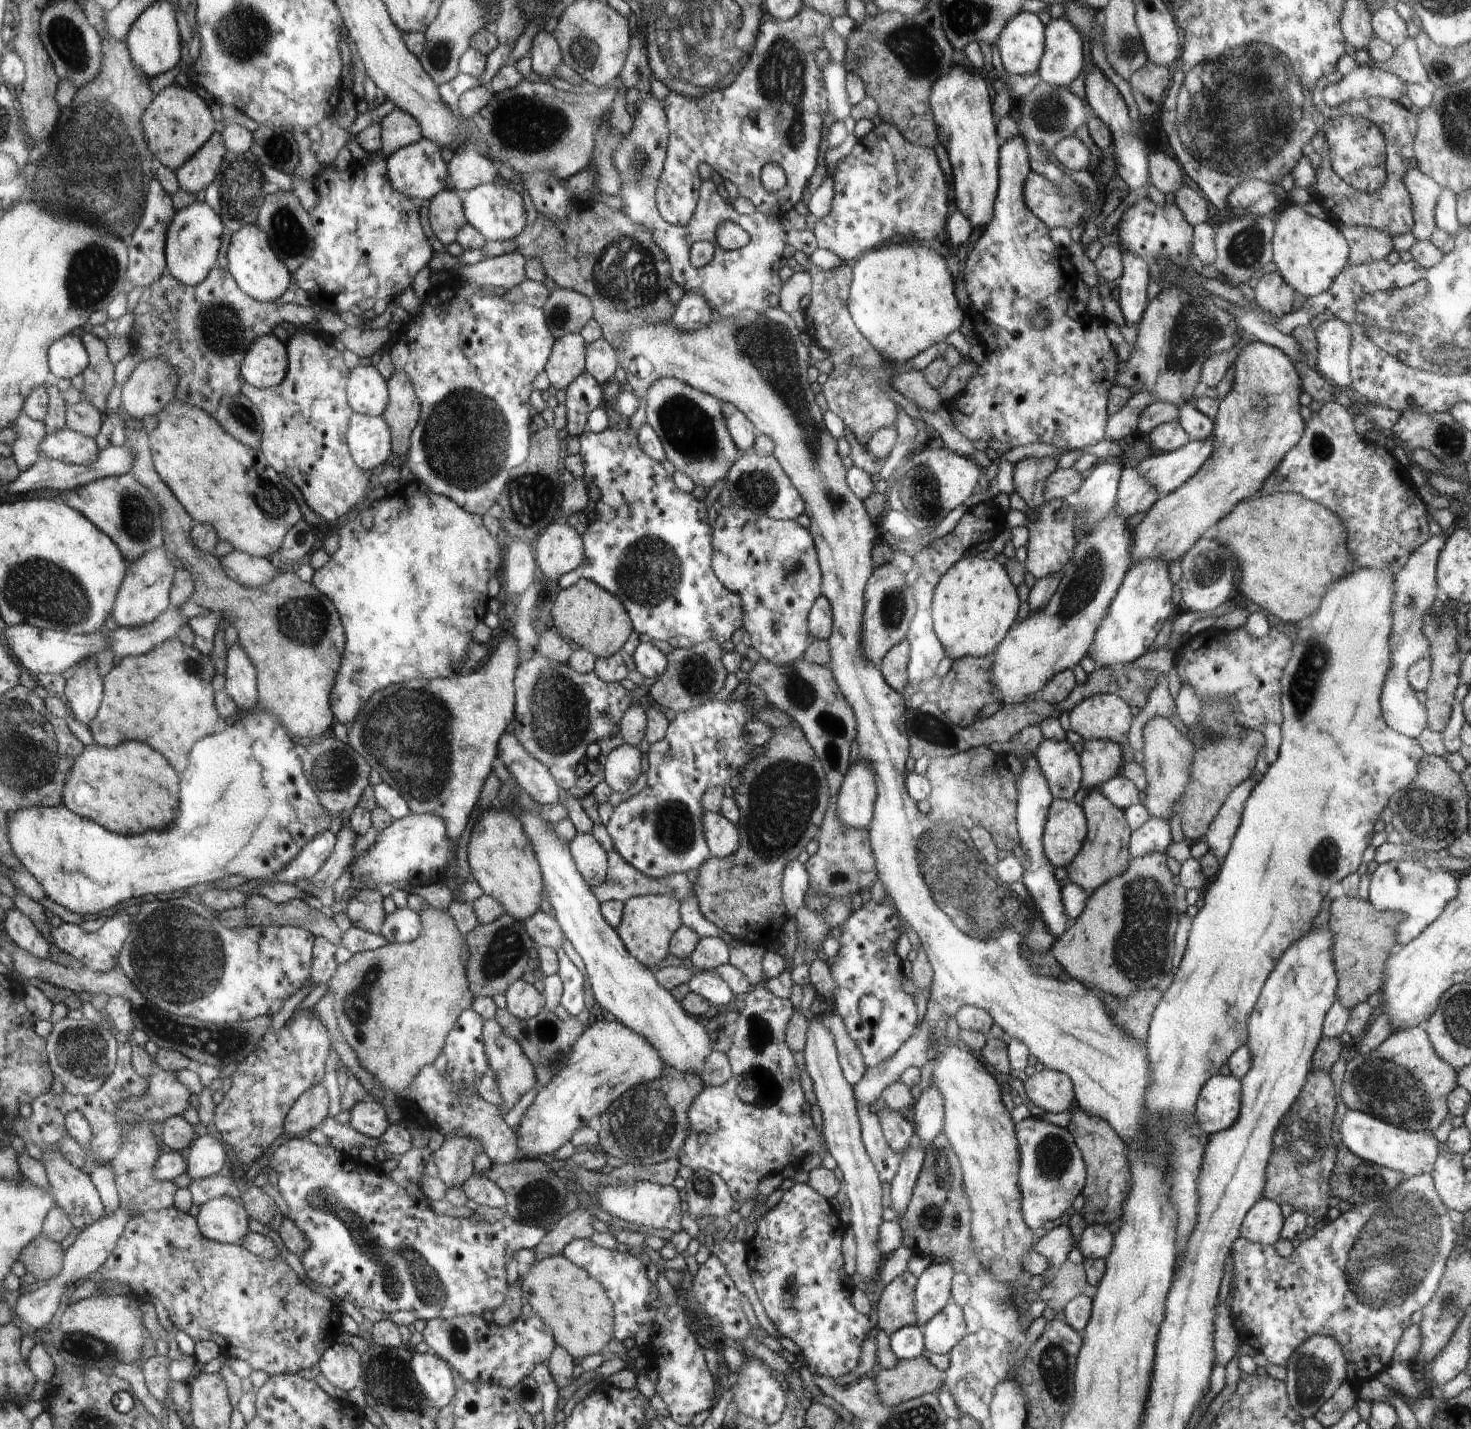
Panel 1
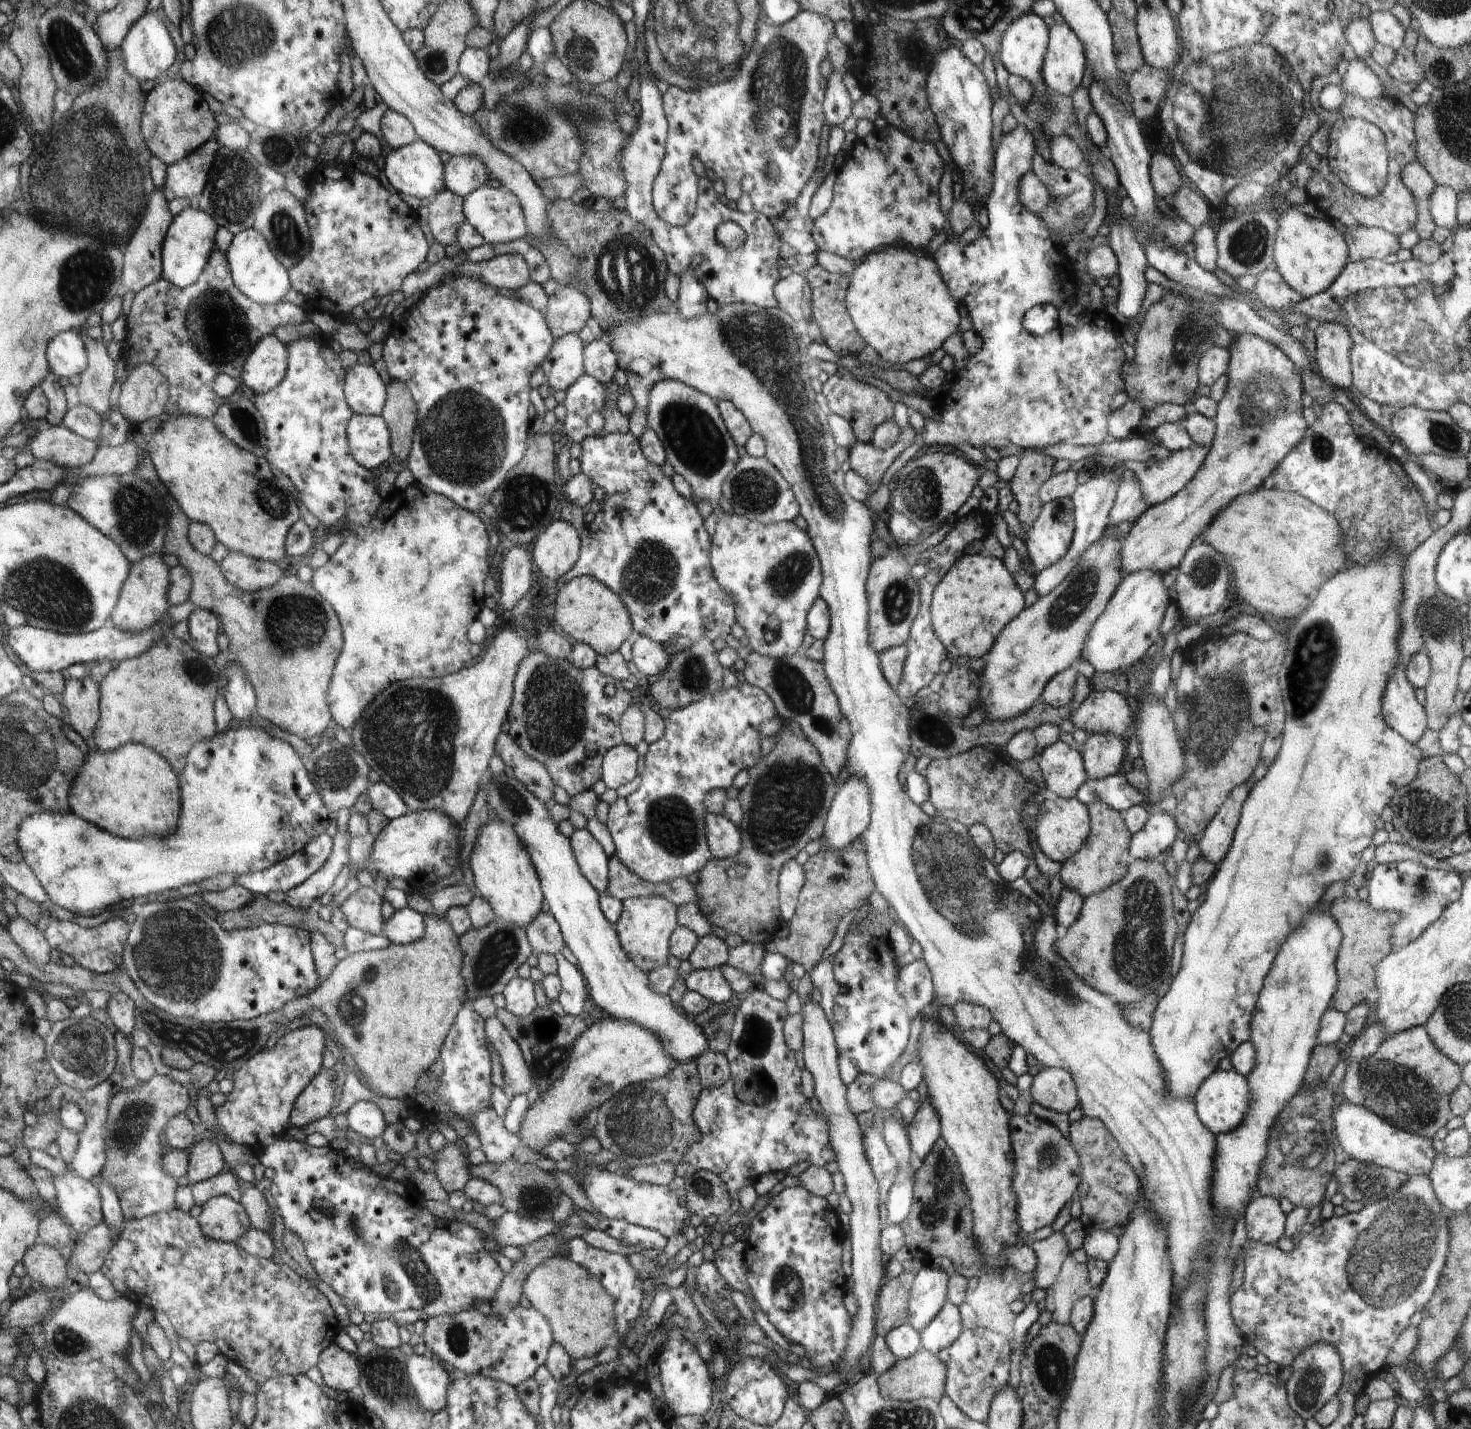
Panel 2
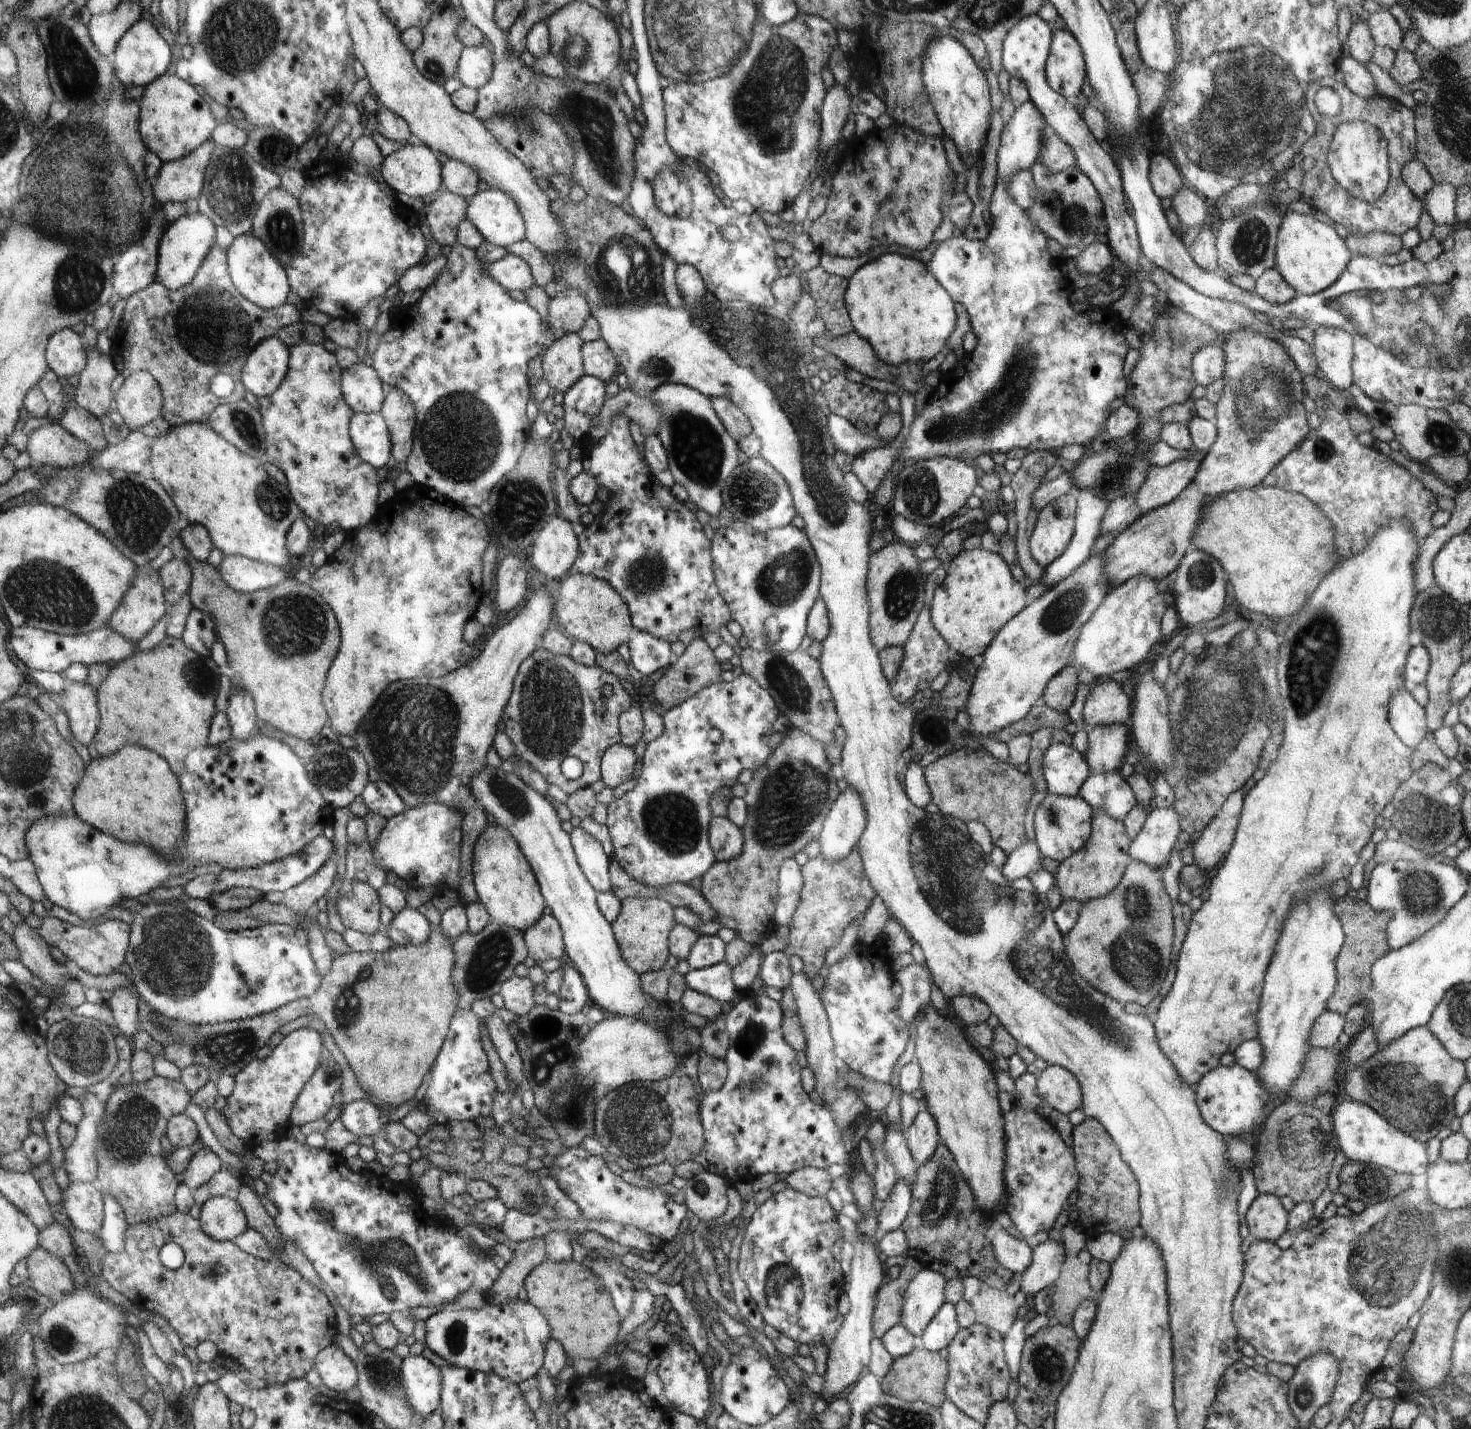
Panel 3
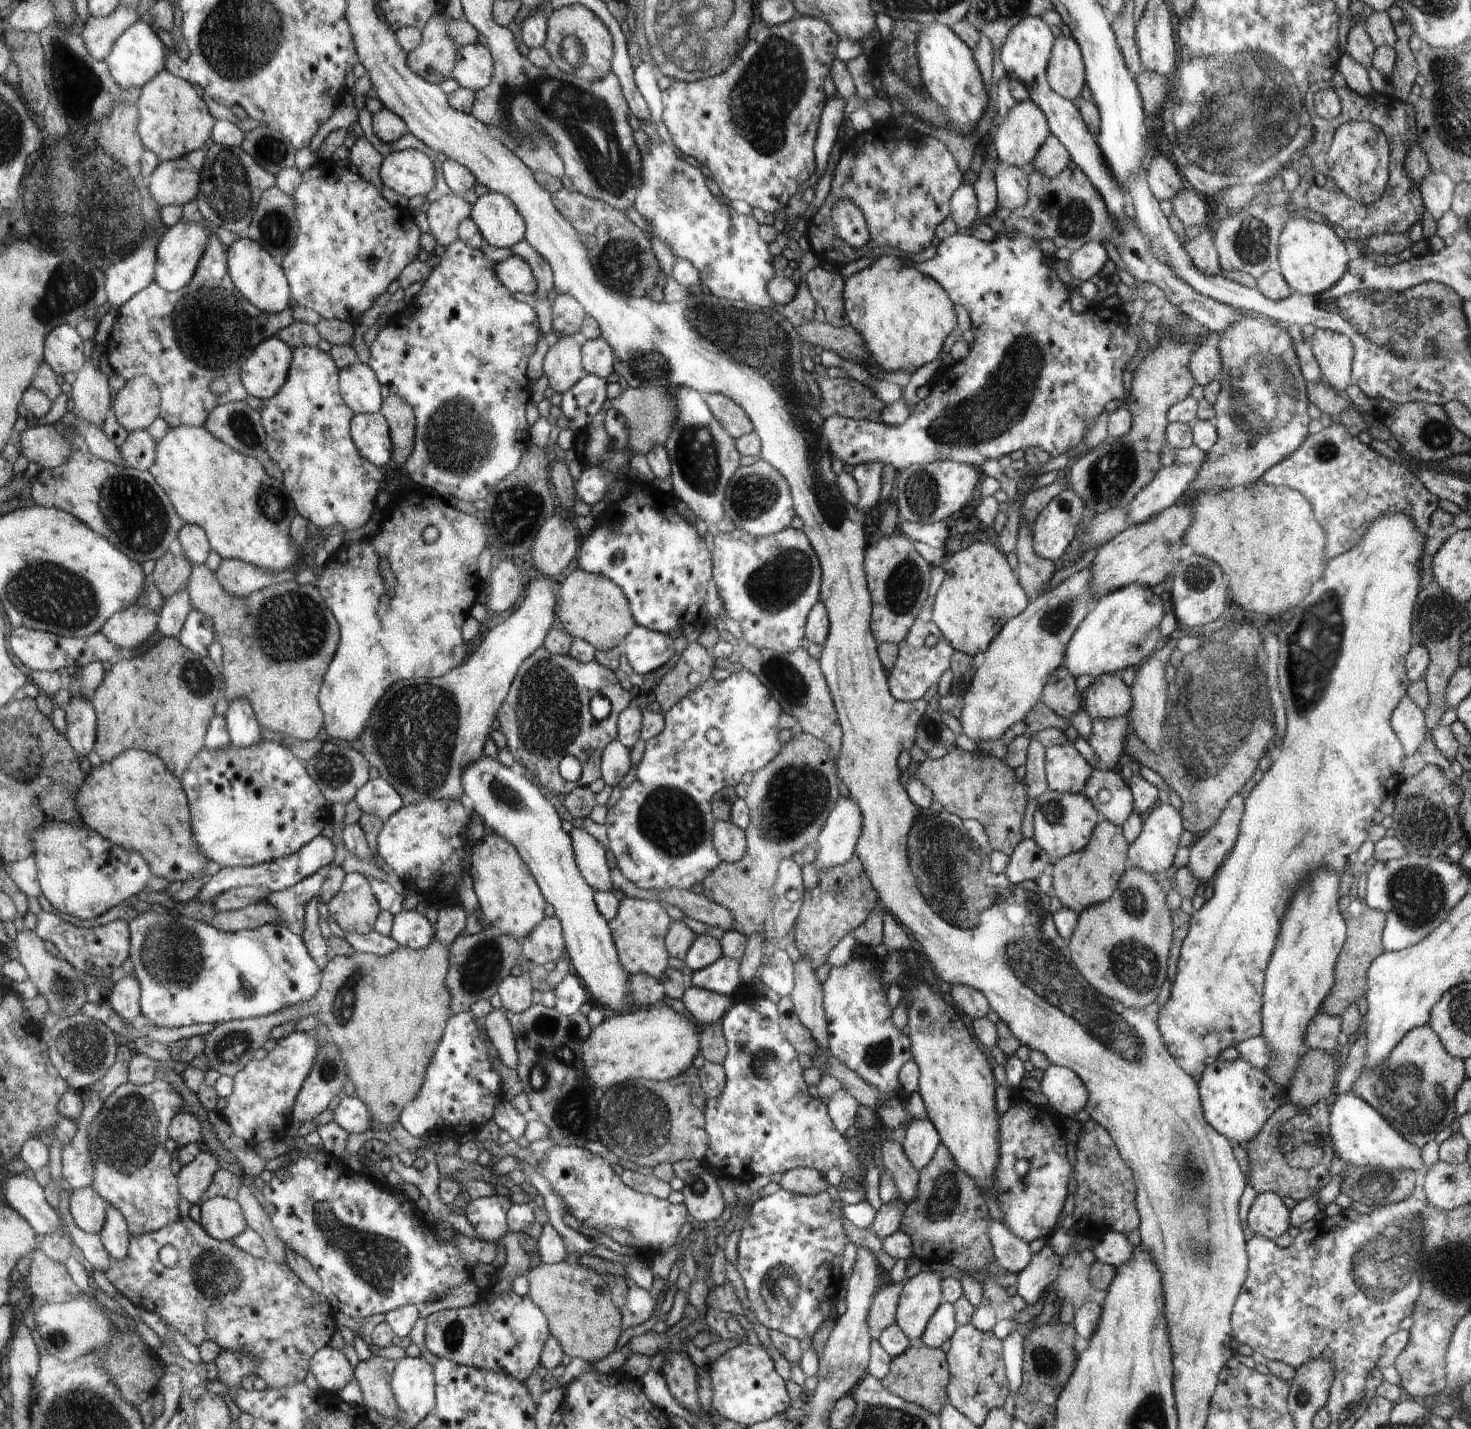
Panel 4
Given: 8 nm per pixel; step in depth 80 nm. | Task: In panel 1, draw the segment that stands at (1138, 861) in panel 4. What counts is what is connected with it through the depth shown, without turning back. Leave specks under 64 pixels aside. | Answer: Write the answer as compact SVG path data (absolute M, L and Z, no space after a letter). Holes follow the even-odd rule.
M1150 817L1138 830L1132 831L1130 856L1133 858L1166 852L1172 842L1169 822Z

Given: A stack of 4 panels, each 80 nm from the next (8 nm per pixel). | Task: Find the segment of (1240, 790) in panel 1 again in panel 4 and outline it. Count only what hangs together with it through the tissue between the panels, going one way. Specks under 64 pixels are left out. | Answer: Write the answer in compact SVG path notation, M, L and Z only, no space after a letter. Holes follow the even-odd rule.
M1240 793L1232 796L1206 835L1190 845L1190 860L1186 867L1200 880L1199 882L1211 883L1217 870L1234 848L1244 803Z

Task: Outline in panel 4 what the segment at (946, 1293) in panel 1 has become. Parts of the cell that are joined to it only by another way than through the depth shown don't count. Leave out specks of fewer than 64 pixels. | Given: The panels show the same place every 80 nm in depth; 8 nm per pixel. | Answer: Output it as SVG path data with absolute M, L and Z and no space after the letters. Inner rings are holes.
M932 1271L920 1272L906 1280L896 1314L896 1324L912 1339L924 1334L924 1328L940 1308L945 1297L940 1278Z

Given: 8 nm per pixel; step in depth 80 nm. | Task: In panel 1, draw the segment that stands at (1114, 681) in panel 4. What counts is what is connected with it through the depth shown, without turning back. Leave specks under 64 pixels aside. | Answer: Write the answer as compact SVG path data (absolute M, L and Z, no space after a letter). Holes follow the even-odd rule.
M1097 694L1083 700L1070 711L1071 730L1086 741L1112 741L1119 746L1128 744L1128 730L1131 730L1130 706L1119 696Z

